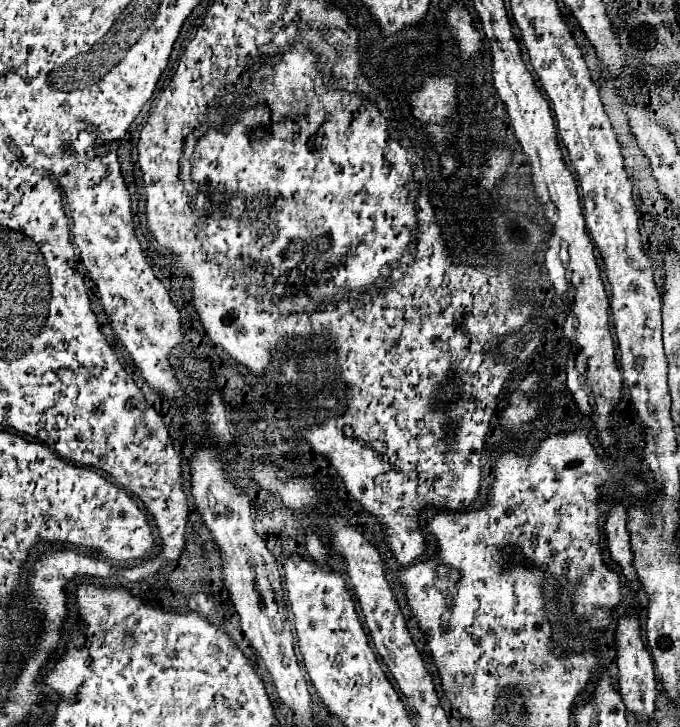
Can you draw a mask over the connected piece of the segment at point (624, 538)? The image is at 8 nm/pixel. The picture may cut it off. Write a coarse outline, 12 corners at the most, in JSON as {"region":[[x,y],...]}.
{"region":[[613,508],[605,522],[609,552],[637,590],[625,510]]}

